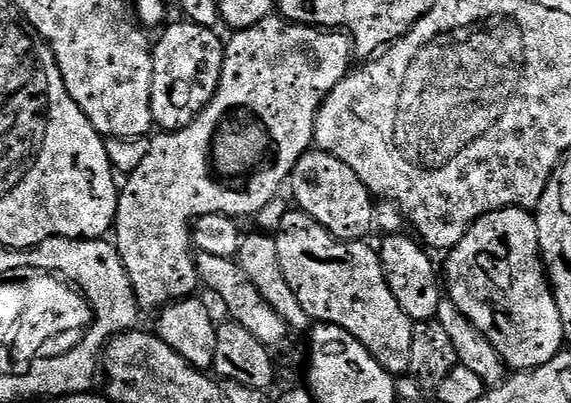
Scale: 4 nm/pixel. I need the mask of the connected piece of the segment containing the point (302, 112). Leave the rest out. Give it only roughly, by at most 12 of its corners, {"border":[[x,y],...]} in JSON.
{"border":[[350,36],[229,37],[192,125],[155,134],[112,239],[134,300],[199,289],[195,219],[254,217],[311,150]]}

